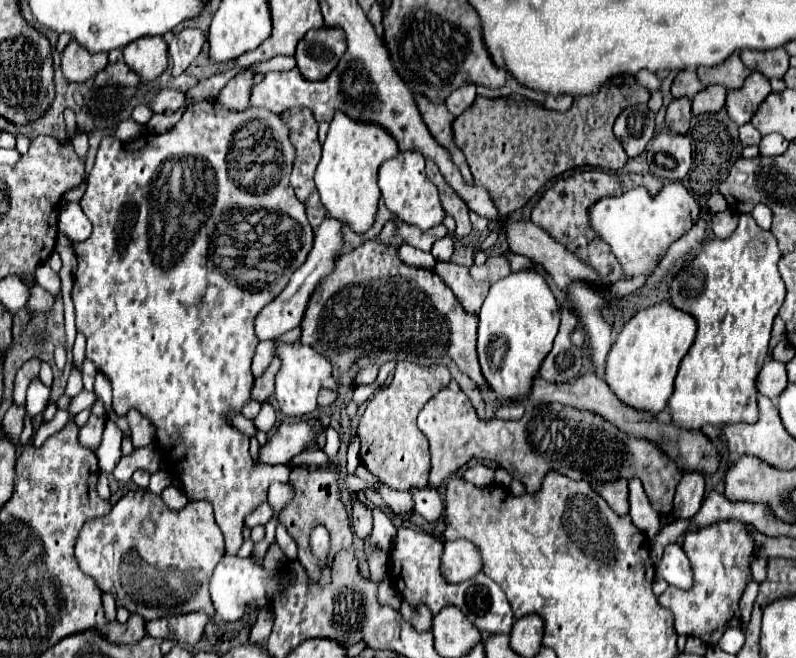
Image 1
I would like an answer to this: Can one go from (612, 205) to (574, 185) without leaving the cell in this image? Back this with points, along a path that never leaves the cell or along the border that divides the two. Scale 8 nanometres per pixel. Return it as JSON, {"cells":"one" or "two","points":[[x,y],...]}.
{"cells":"two","points":[[607,245],[590,228],[587,221],[589,205],[606,196],[621,196],[624,192],[639,185],[646,185],[646,188],[648,188]]}

